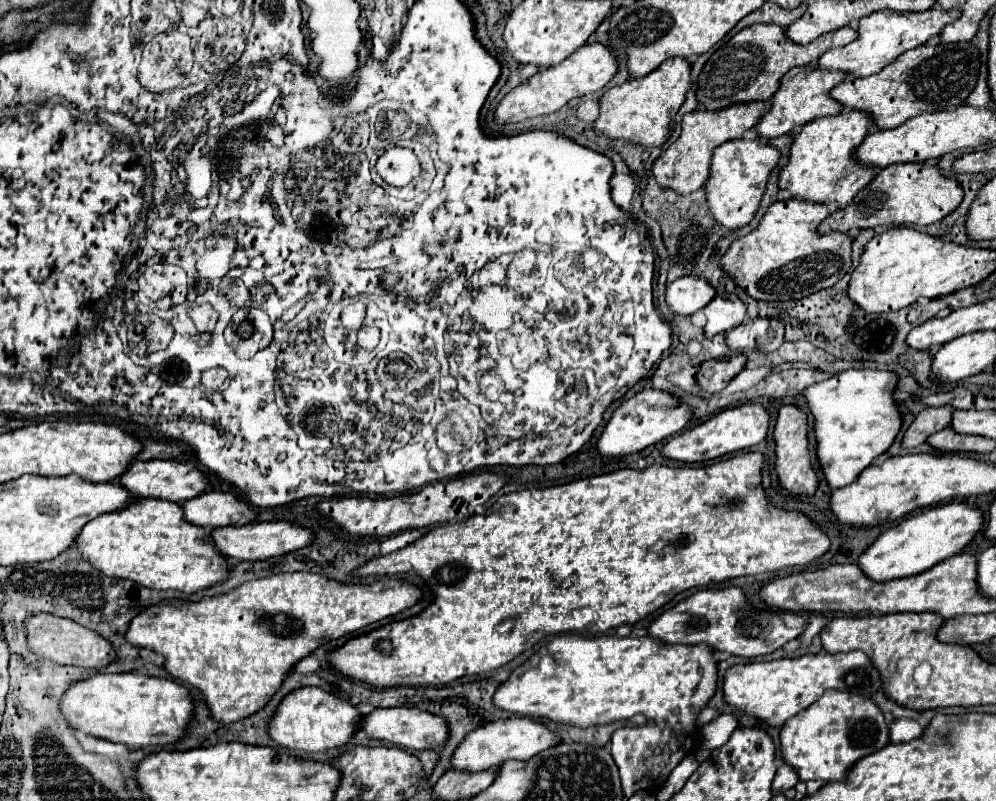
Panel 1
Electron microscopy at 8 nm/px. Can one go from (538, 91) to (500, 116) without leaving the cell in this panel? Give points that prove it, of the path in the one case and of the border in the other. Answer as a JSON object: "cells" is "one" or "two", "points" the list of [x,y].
{"cells":"one","points":[[506,105]]}

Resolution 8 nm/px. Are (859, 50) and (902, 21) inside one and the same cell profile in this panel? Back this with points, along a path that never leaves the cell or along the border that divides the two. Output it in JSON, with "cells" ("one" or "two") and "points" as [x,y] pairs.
{"cells":"one","points":[[870,52]]}

